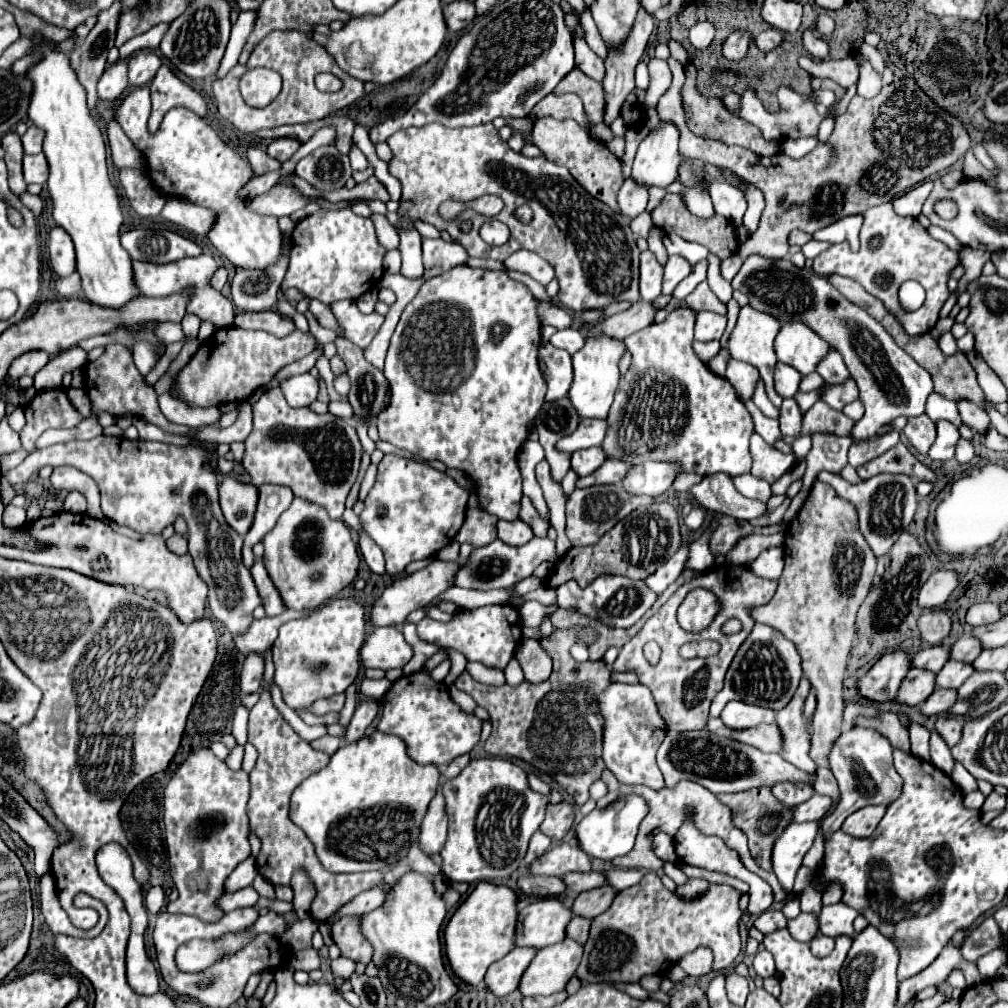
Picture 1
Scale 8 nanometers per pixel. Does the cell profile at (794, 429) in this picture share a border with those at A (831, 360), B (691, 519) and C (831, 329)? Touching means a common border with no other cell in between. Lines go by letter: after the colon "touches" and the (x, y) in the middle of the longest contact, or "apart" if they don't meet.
A: apart
B: apart
C: apart

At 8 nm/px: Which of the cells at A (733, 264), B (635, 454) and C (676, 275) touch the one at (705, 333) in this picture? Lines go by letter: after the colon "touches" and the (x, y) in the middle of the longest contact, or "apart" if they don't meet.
A: apart
B: touches (692, 326)
C: apart

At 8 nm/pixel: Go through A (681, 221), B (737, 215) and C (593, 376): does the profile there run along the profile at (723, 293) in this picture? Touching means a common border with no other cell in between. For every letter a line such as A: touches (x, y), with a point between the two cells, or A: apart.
A: touches (715, 255)
B: apart
C: apart

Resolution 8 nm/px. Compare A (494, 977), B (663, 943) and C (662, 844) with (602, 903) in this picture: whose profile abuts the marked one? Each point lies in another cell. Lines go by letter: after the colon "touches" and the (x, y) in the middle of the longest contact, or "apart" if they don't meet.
A: apart
B: touches (607, 908)
C: apart

